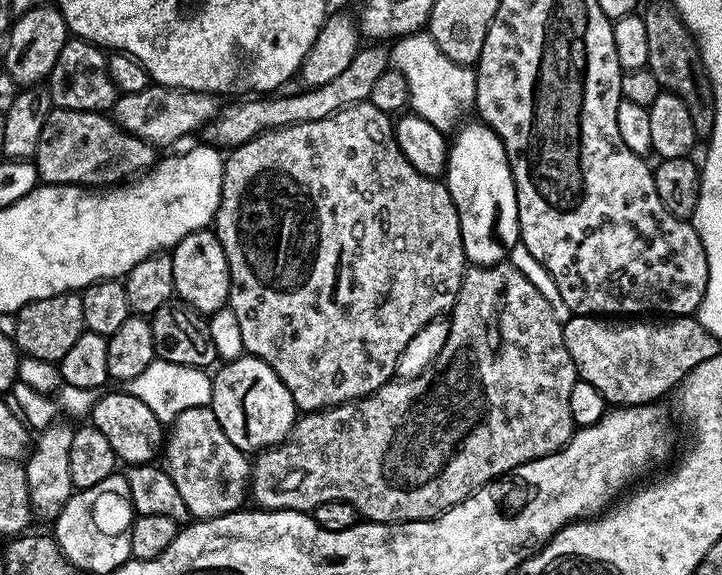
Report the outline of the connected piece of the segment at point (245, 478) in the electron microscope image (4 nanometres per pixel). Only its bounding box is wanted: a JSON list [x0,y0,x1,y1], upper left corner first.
[162,407,250,520]

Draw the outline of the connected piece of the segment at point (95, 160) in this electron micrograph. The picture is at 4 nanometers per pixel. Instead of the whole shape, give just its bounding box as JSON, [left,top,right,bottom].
[34,107,158,186]

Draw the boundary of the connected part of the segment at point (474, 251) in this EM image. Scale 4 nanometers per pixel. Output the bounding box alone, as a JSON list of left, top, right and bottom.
[446,122,520,266]

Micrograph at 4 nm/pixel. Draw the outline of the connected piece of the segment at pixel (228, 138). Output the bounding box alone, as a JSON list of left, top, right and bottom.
[203,42,389,150]

